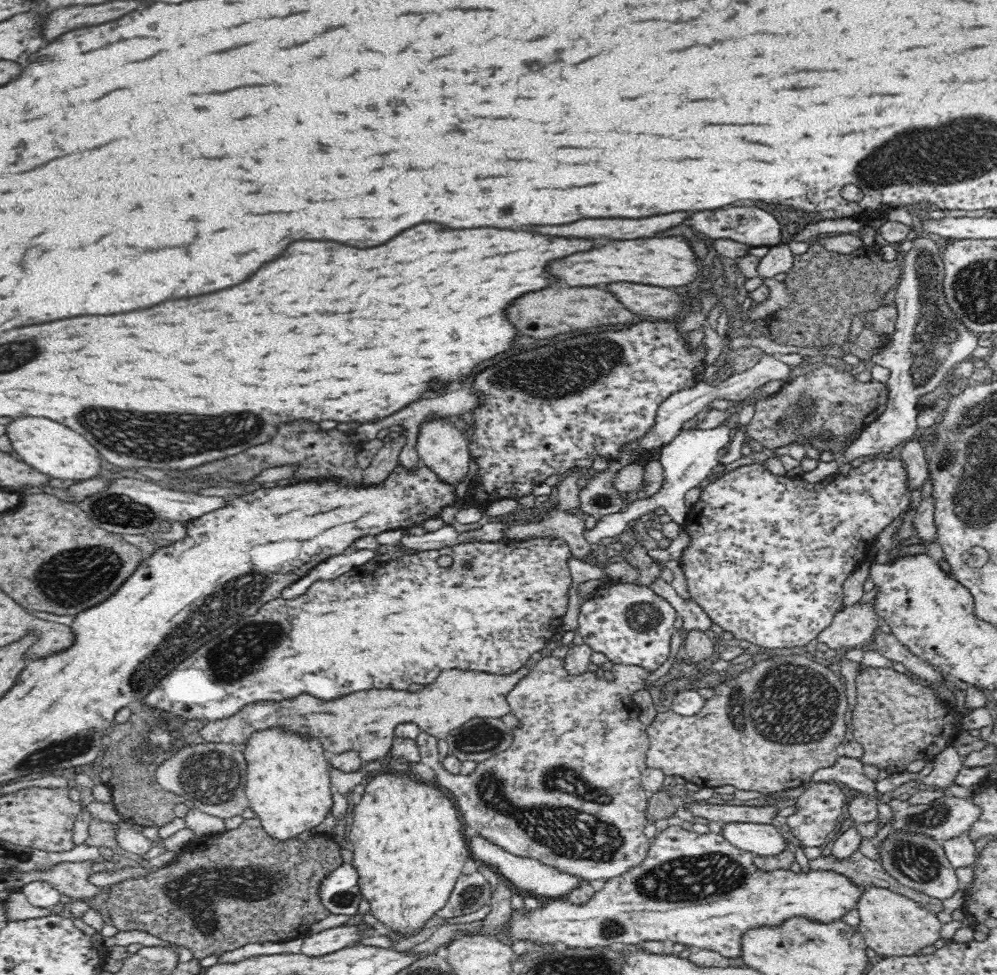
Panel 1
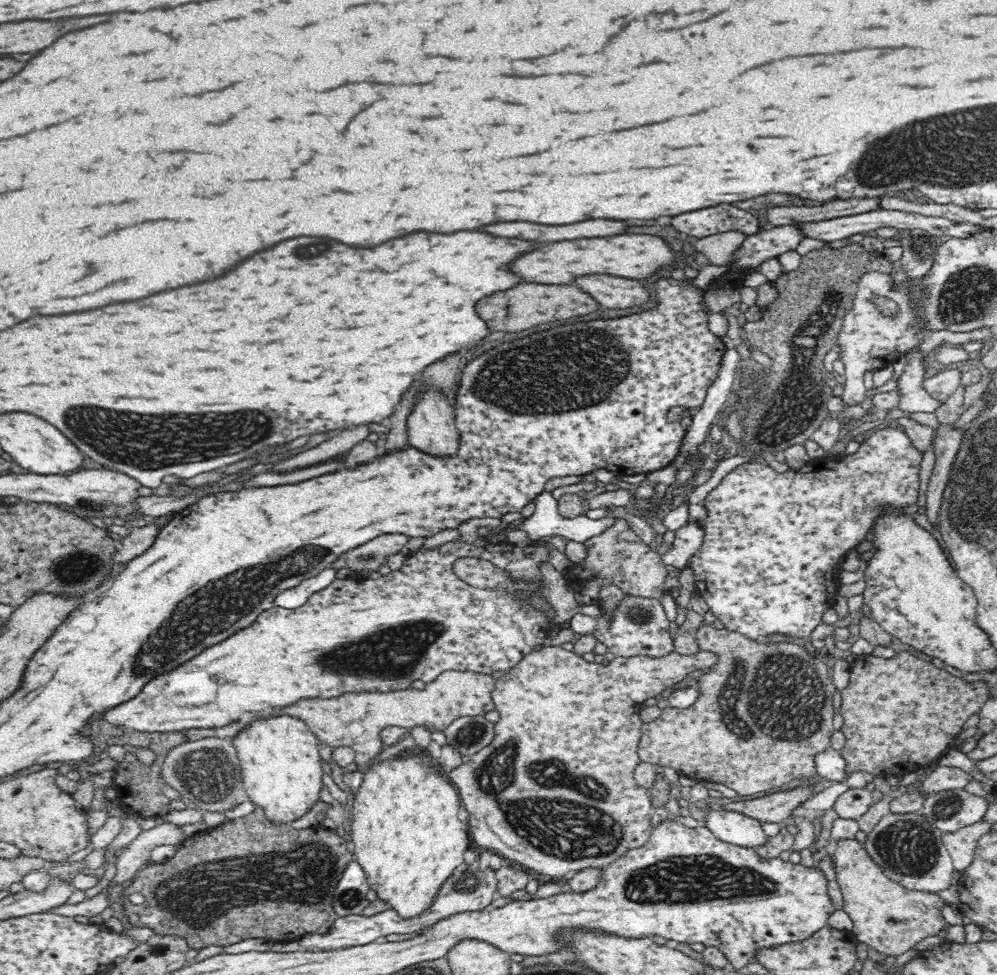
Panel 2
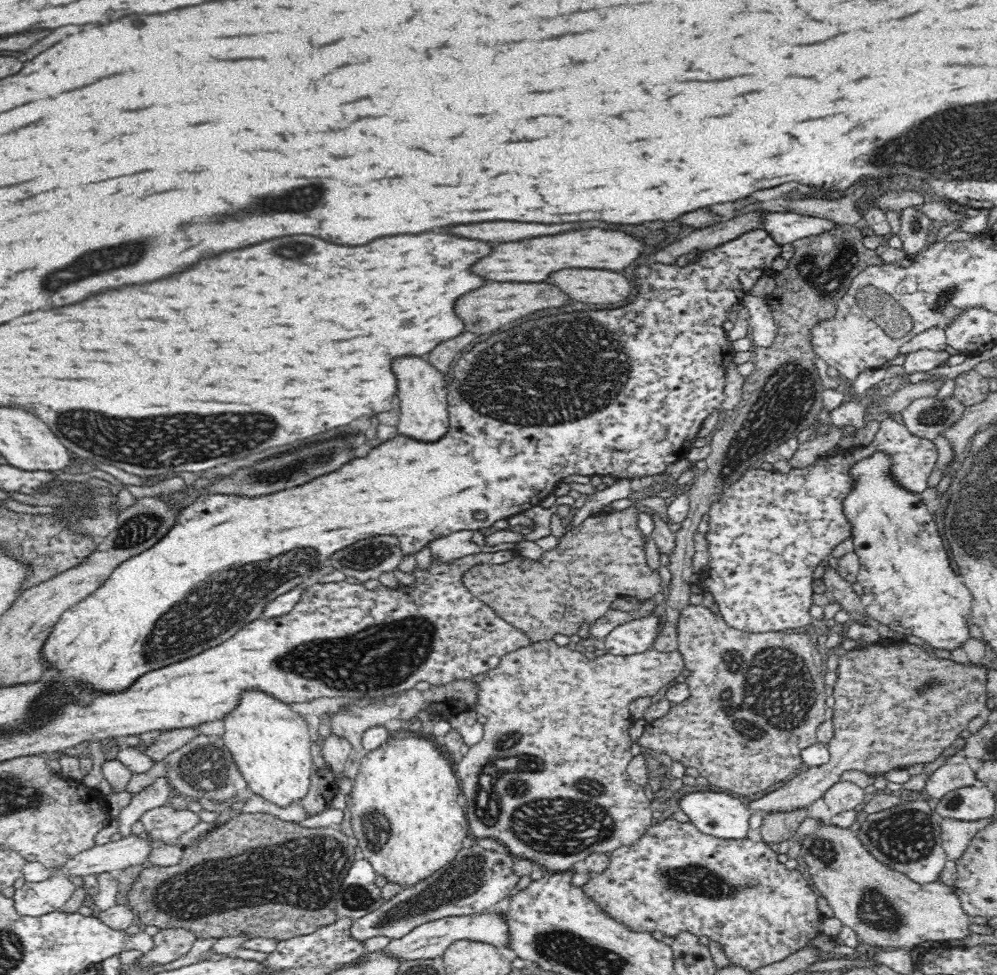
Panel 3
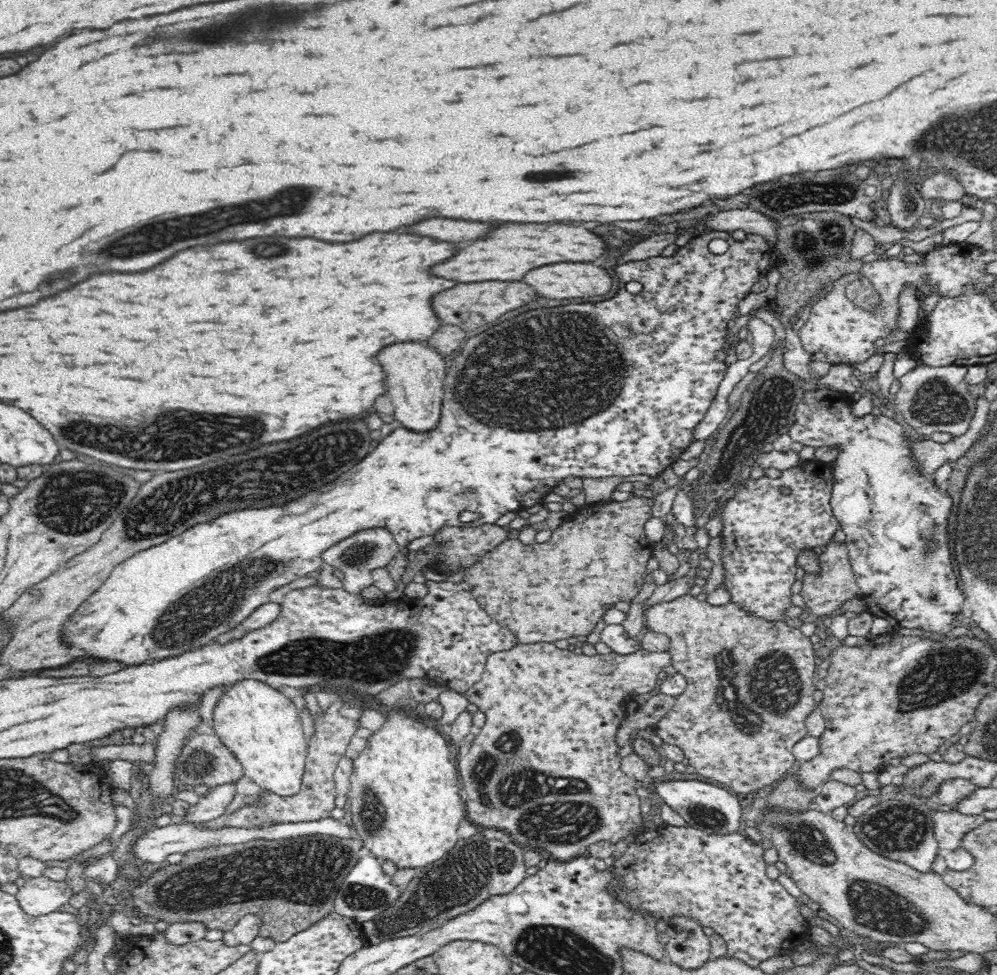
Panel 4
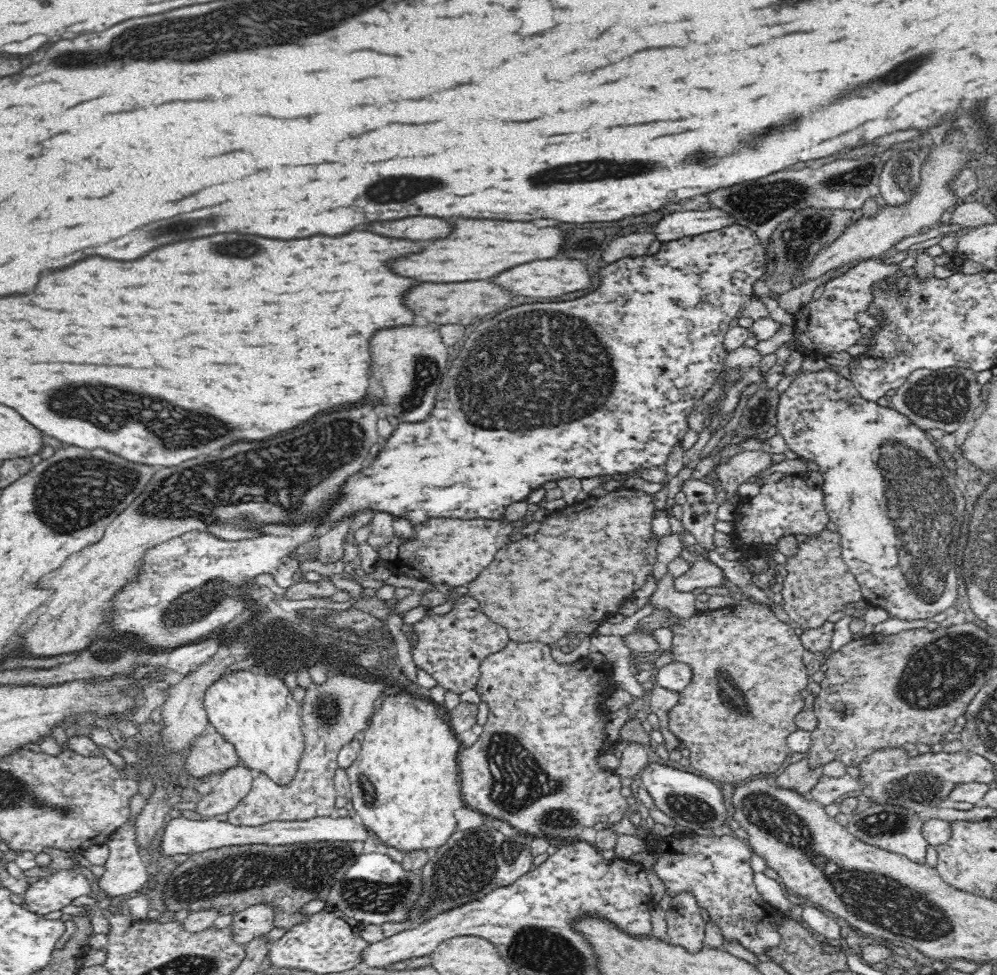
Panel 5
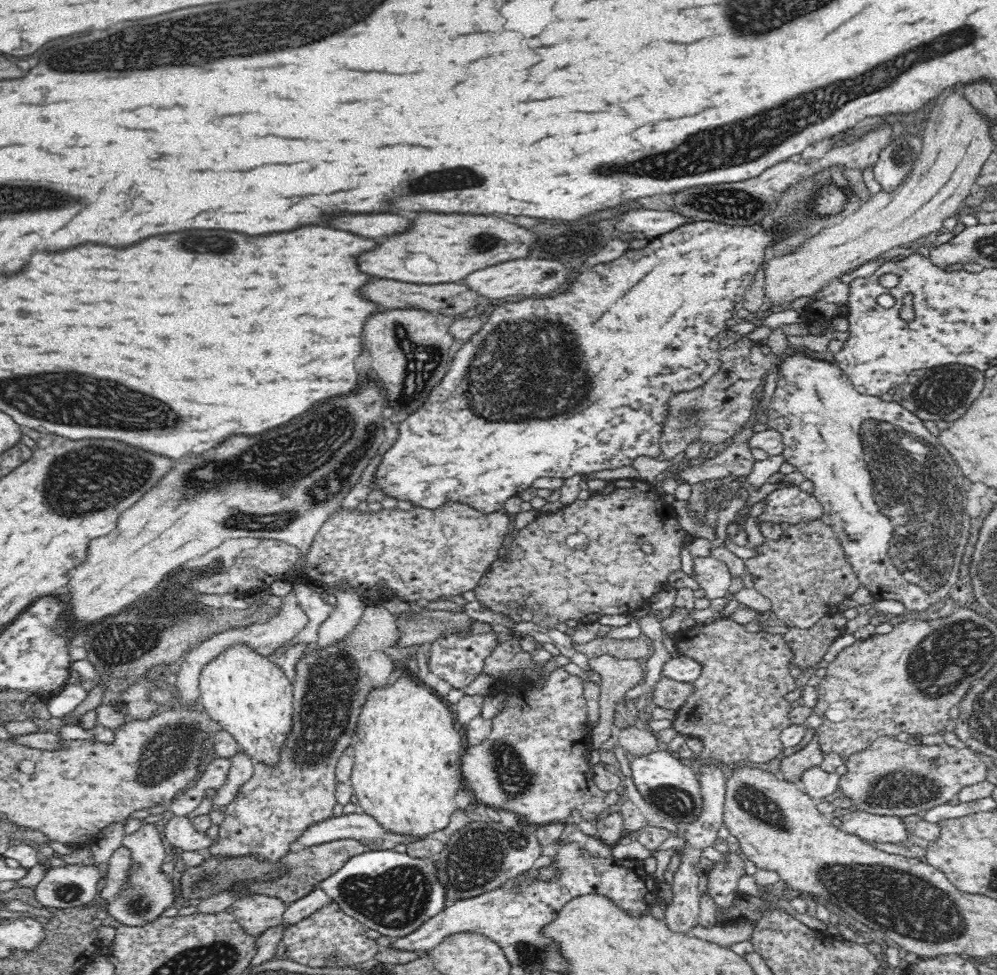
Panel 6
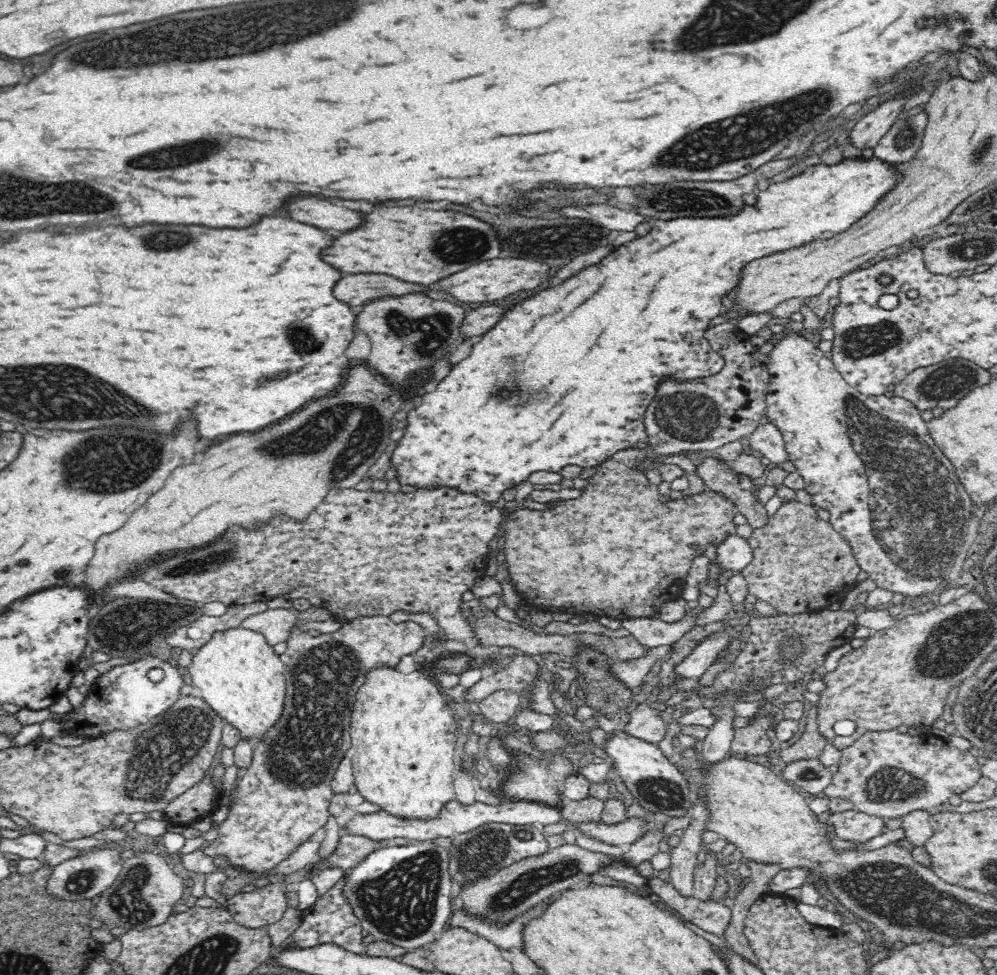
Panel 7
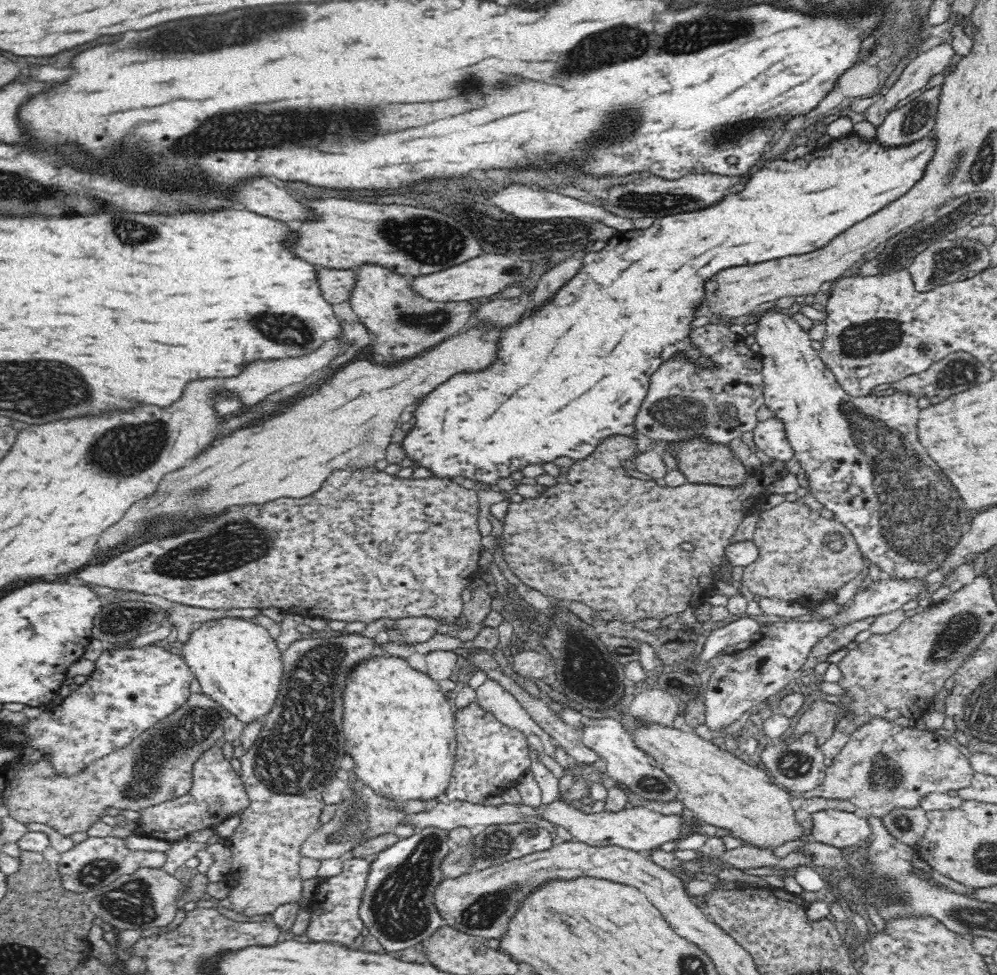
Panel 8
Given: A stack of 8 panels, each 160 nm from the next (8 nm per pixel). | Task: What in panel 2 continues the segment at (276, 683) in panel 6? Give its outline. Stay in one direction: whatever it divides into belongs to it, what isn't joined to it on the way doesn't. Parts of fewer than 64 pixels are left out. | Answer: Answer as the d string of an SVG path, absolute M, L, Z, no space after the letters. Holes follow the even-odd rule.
M269 710L266 716L263 713L259 714L260 718L254 718L254 720L251 719L251 716L248 716L250 722L238 730L236 736L232 737L232 744L240 761L243 788L249 800L264 809L267 818L282 824L291 824L294 818L302 816L316 800L319 800L318 797L323 786L322 760L318 753L320 740L298 718L287 715L272 715Z

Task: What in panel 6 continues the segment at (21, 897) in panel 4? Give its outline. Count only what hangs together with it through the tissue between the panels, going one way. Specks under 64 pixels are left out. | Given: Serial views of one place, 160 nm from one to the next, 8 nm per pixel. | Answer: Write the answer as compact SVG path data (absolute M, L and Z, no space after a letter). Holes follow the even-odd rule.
M64 864L51 867L34 887L40 907L72 909L96 898L106 874L105 866Z

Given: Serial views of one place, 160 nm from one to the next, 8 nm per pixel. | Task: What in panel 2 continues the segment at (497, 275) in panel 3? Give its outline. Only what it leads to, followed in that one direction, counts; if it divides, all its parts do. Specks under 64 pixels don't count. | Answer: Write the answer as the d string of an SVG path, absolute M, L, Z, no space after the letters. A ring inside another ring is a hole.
M618 234L610 238L582 238L572 242L554 242L518 256L510 270L526 282L536 284L570 284L582 274L612 274L634 280L650 278L662 266L674 266L677 254L658 236L648 234Z

